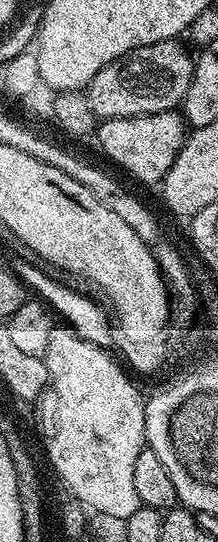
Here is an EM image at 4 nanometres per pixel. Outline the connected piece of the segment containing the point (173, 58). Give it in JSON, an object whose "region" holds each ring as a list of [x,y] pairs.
{"region":[[[181,40],[161,41],[134,49],[118,61],[108,63],[91,79],[84,92],[92,103],[95,118],[135,117],[177,110],[194,74],[195,58],[190,57]]]}

